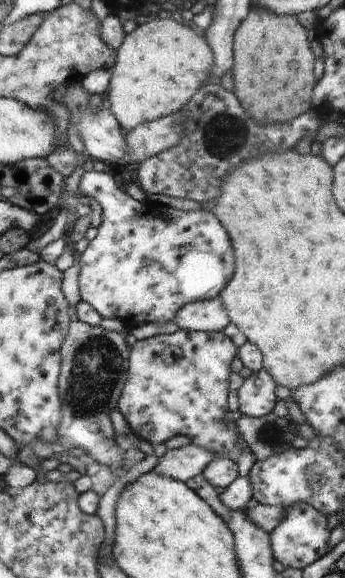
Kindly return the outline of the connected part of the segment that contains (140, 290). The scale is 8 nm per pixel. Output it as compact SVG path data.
M98 171L79 172L82 176L80 179L80 192L88 198L94 198L102 209L102 221L98 227L98 233L86 247L86 251L80 254L80 273L79 273L79 293L81 301L88 303L101 318L109 319L126 319L126 317L134 317L136 321L151 322L167 322L173 321L176 313L188 303L193 303L199 300L214 299L222 292L226 283L230 281L230 277L234 274L234 249L226 229L220 224L212 212L204 210L181 211L180 209L173 209L166 205L160 205L154 202L136 201L126 192L121 191L113 179L112 173L106 171L99 173Z

